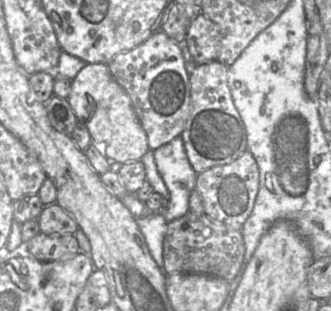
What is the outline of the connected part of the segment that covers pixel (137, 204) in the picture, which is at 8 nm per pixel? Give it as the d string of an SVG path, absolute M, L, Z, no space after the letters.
M126 194L119 199L137 218L138 226L145 237L149 252L159 268L163 270L163 242L167 233L168 222L162 213L150 212L136 194Z

